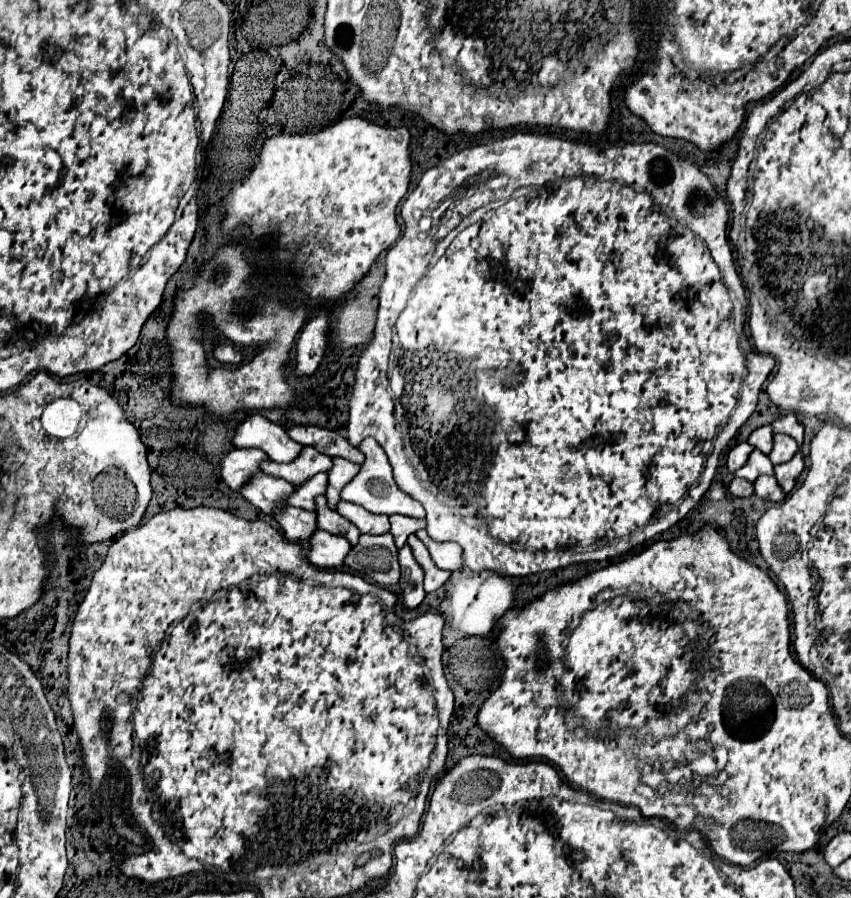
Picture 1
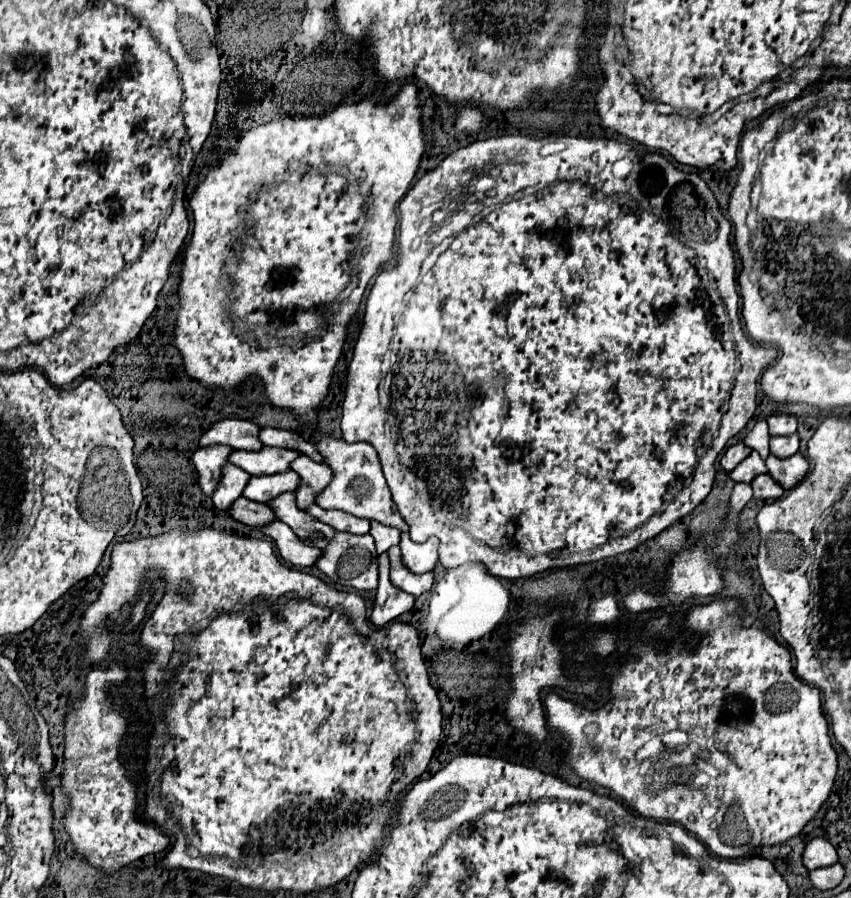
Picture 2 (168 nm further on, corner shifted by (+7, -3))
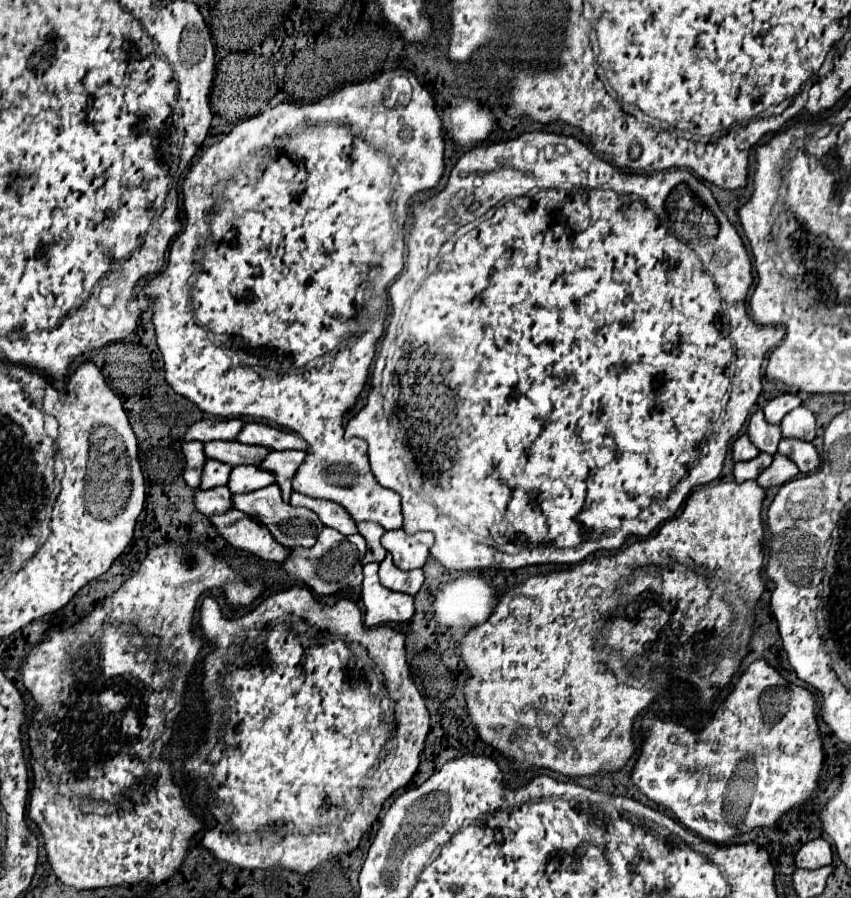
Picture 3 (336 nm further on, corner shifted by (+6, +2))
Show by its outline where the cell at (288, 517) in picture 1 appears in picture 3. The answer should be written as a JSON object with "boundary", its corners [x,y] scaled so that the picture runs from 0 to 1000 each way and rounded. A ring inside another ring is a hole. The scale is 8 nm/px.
{"boundary":[[[251,542],[247,547],[233,547],[230,549],[230,565],[240,573],[263,573],[275,565],[273,549],[268,542]]]}

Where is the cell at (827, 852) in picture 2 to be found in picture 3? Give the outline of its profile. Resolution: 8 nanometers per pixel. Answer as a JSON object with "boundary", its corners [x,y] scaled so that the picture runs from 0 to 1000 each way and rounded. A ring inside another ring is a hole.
{"boundary":[[[954,934],[947,941],[942,941],[942,945],[935,950],[933,961],[935,965],[942,965],[942,968],[961,968],[968,963],[975,963],[978,943],[968,934]]]}

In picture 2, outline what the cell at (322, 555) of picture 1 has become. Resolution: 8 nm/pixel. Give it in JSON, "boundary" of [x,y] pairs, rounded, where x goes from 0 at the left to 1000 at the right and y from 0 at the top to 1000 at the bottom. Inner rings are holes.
{"boundary":[[[321,581],[321,584],[311,584],[304,588],[309,597],[314,597],[316,601],[323,604],[330,621],[337,626],[337,628],[344,628],[344,630],[368,630],[370,624],[377,619],[377,612],[368,610],[368,608],[361,608],[356,606],[333,581]]]}

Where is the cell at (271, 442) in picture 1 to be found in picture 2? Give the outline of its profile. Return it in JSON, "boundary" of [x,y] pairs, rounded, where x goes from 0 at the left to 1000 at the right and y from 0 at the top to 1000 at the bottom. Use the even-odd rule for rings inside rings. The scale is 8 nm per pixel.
{"boundary":[[[260,468],[239,481],[234,497],[264,494],[276,501],[304,501],[304,474],[293,468]]]}

